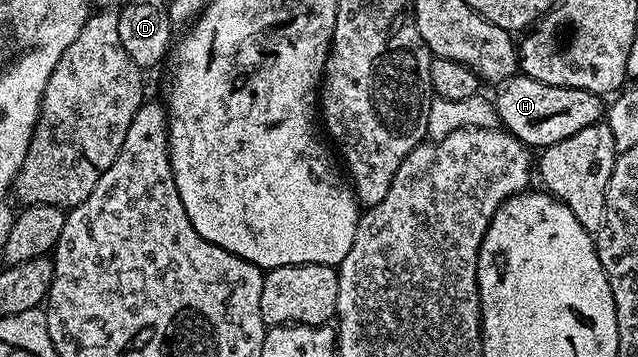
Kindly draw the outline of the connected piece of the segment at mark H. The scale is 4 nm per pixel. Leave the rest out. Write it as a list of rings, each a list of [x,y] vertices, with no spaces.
[[[517,74],[499,85],[497,92],[500,93],[494,96],[496,119],[503,131],[517,136],[532,150],[548,148],[551,144],[562,142],[562,138],[570,138],[570,134],[578,134],[578,130],[586,130],[586,126],[601,123],[602,120],[601,97],[590,90],[550,86]]]

